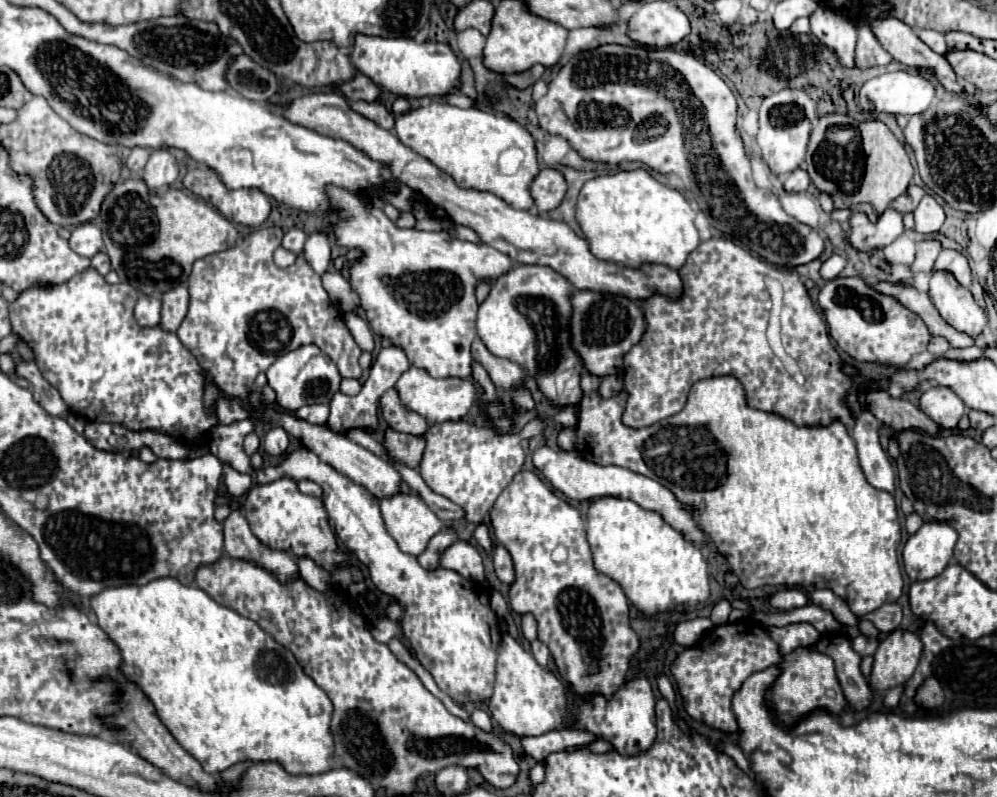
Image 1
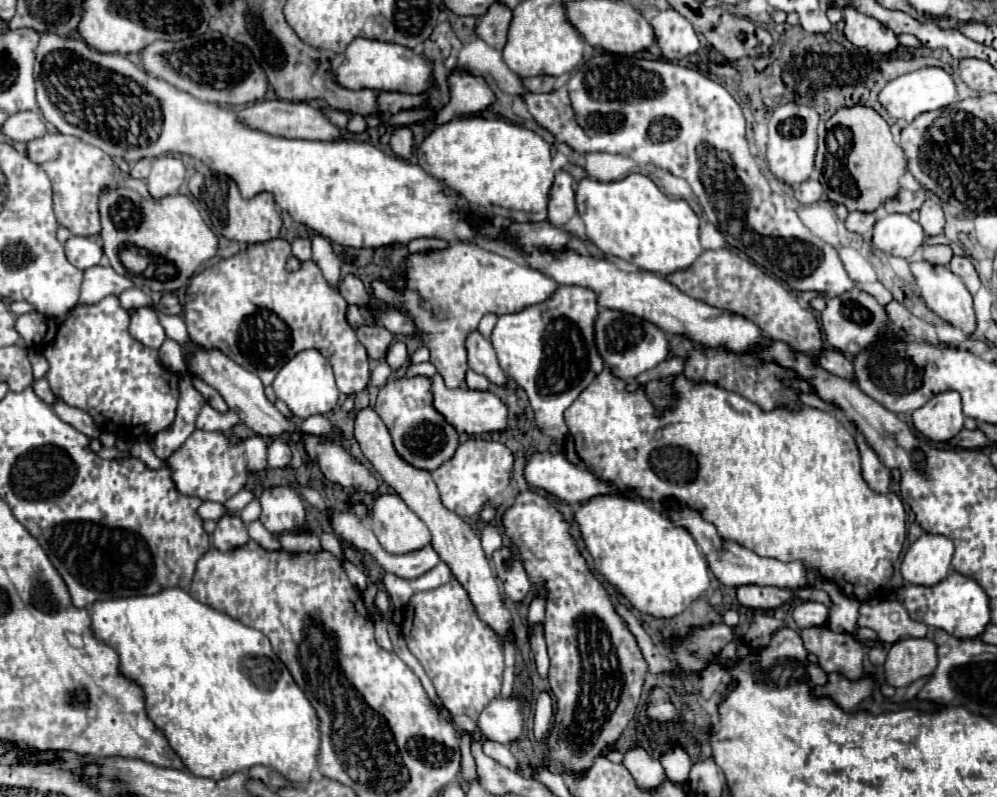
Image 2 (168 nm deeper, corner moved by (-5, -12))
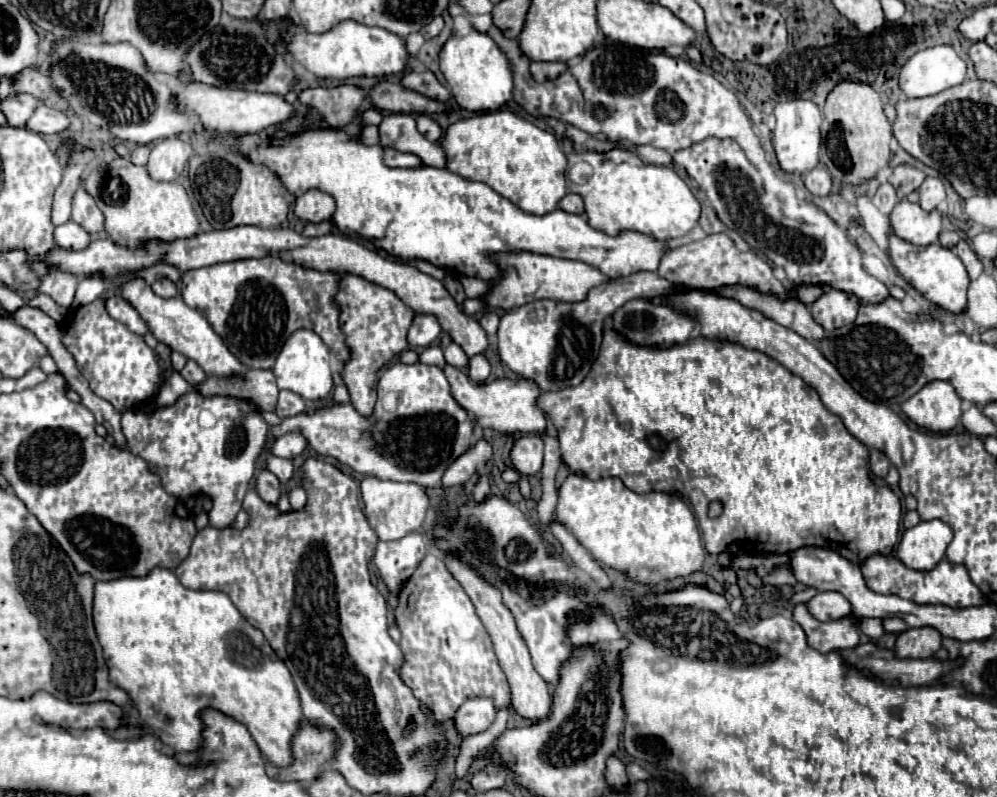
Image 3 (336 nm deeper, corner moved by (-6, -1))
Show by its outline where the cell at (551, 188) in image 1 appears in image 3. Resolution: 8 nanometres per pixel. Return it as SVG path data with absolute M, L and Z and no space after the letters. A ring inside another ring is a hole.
M567 193L561 201L559 201L559 205L557 205L559 209L563 209L563 211L567 211L567 213L583 213L583 199L577 195L577 193Z

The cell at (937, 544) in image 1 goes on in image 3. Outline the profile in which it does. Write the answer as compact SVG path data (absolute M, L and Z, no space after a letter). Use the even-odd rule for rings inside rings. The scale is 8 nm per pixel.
M933 519L921 521L907 529L897 547L897 557L915 571L931 571L943 557L953 539L953 531L947 523Z

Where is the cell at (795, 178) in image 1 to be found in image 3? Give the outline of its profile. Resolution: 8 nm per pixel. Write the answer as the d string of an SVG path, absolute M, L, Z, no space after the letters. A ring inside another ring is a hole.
M819 167L807 171L803 175L803 183L813 195L819 195L819 197L823 197L831 191L831 175L825 169L819 169Z

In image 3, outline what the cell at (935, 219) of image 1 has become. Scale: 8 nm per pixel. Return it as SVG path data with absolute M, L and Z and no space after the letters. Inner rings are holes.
M927 177L925 183L919 187L919 205L925 209L925 211L933 211L939 207L941 201L945 201L945 189L943 189L943 183L935 177Z

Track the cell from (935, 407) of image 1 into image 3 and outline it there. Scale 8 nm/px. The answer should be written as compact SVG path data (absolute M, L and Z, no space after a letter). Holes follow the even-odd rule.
M947 381L927 383L919 393L907 399L901 409L913 423L935 433L955 429L961 419L961 399Z

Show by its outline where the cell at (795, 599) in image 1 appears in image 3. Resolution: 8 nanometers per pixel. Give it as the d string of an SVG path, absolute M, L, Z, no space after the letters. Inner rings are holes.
M835 591L817 593L807 603L807 609L817 621L831 621L831 619L841 619L841 617L851 615L849 601L841 593L835 593Z

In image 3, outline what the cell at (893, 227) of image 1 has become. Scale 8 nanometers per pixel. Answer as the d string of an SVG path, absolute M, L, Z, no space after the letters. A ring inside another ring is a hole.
M907 199L893 207L889 223L893 235L913 245L937 243L941 231L941 215L937 211L923 211L917 203L909 203Z

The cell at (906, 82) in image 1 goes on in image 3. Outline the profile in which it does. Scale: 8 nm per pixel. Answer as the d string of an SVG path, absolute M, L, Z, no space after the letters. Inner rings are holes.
M937 45L915 53L899 75L899 89L907 99L937 95L965 81L965 61L951 45Z

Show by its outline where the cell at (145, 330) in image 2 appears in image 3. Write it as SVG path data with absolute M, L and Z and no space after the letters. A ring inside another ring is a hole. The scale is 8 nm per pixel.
M119 295L109 297L105 307L107 307L107 313L113 319L125 323L133 333L137 333L137 335L147 335L149 333L147 323L141 319L141 315L135 311L135 307L129 301L125 301L123 297L119 297Z

